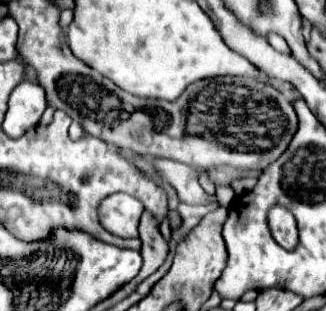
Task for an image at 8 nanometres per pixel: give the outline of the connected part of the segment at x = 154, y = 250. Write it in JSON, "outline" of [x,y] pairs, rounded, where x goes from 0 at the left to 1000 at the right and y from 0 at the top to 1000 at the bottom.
{"outline":[[[442,678],[436,704],[429,704],[429,775],[436,775],[442,852],[436,852],[429,878],[417,884],[417,897],[399,904],[405,929],[417,929],[454,884],[466,884],[485,865],[491,839],[503,839],[521,807],[515,775],[491,749],[491,711],[460,678]]]}

